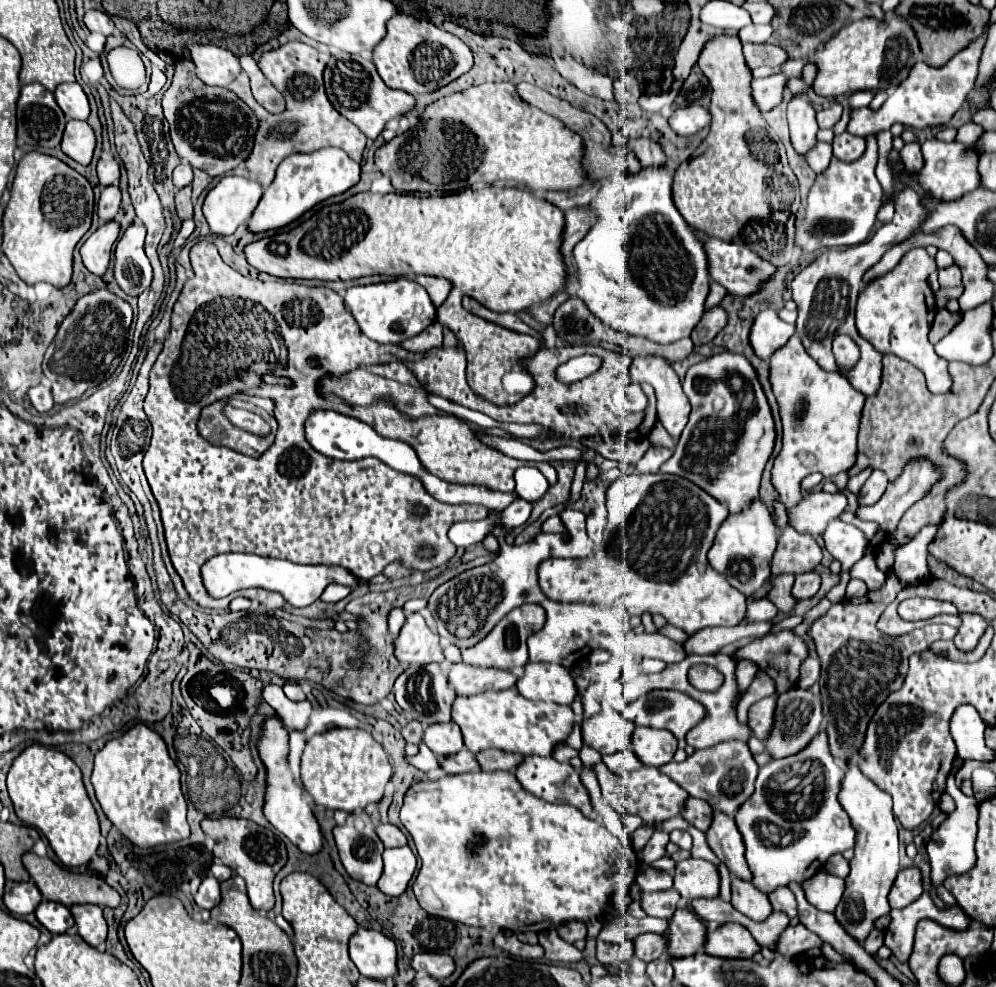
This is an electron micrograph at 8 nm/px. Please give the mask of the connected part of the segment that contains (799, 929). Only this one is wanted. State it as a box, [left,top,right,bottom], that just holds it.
[774,924,822,958]

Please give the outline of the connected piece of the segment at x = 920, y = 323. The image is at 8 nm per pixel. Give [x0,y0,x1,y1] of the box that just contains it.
[856,248,952,394]

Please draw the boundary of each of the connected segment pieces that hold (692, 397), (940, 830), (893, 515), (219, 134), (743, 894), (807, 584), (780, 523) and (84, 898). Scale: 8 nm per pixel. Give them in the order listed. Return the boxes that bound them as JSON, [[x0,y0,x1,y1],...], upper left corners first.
[[660,352,776,512],[926,774,978,888],[856,460,938,532],[162,60,256,178],[730,876,772,922],[792,572,820,600],[774,500,788,530],[22,852,122,908]]

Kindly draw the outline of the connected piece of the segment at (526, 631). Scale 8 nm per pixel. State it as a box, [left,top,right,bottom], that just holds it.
[462,604,546,670]

